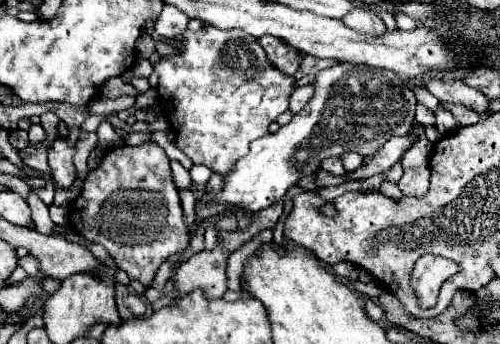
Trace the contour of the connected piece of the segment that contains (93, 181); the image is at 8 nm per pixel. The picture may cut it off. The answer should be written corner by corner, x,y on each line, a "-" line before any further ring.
145,141
139,147
129,147
129,145
111,147
101,157
99,165
87,175
81,195
69,205
69,219
73,223
71,229
75,229
79,235
83,235
93,243
101,243
115,259
119,269
123,269
131,279
141,281
145,287
151,285
159,265
169,255
183,253
191,241
187,233
187,225
183,223
181,199
171,179
169,157
153,141

